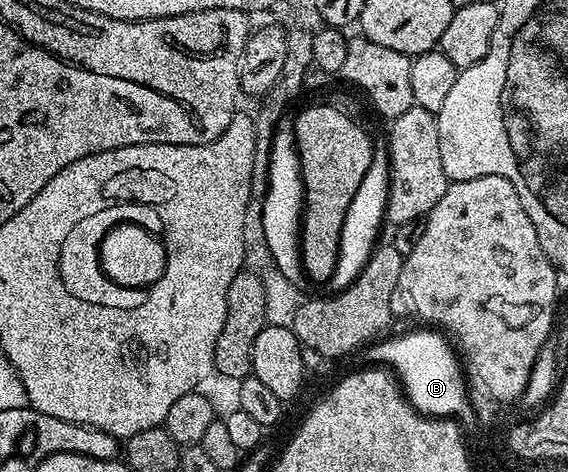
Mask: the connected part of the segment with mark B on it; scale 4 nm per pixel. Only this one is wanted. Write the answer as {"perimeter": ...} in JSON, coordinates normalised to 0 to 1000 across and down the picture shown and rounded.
{"perimeter":[[[754,693],[734,697],[739,697],[734,706],[711,706],[706,714],[678,712],[650,729],[637,748],[648,763],[643,767],[688,784],[701,801],[701,814],[718,852],[748,883],[794,888],[812,905],[831,898],[836,903],[842,886],[831,860],[831,845],[826,839],[827,816],[820,805],[820,790],[805,742],[780,703],[762,701]]]}

